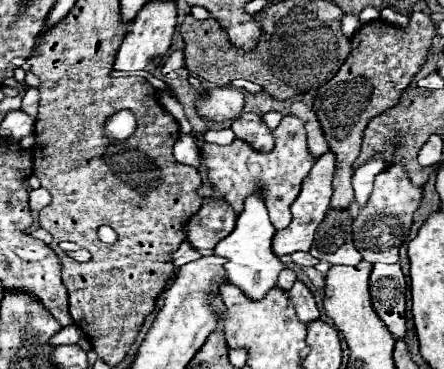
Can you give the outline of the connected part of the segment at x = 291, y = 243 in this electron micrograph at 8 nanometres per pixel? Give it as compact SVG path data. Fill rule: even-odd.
M328 151L316 161L316 165L308 173L308 177L302 181L302 191L300 191L298 199L292 203L292 223L286 229L282 229L282 231L278 231L274 235L272 249L274 249L276 257L292 255L296 251L306 251L306 253L310 251L312 241L314 241L314 233L316 233L318 225L324 221L324 217L326 217L328 209L330 209L334 169L336 169L336 155L332 151Z

